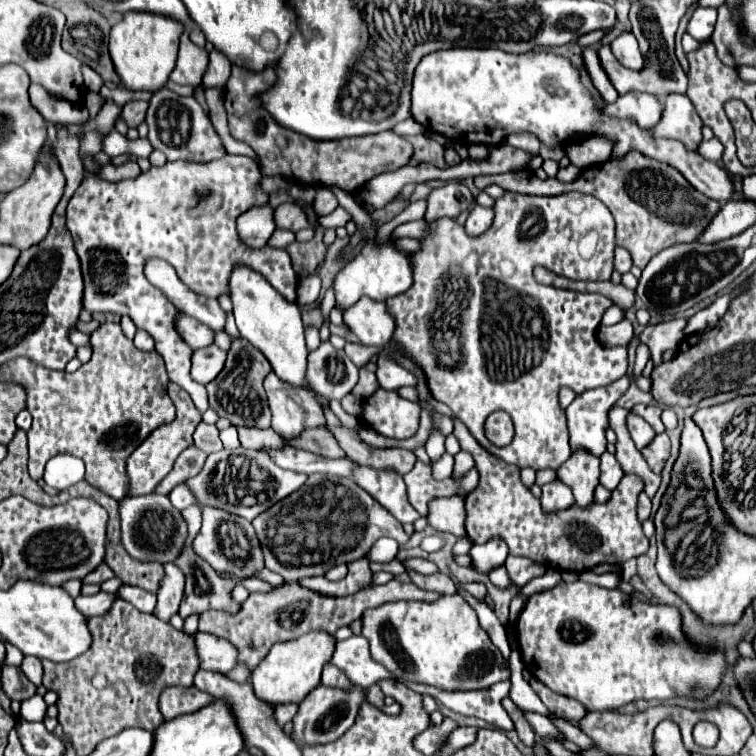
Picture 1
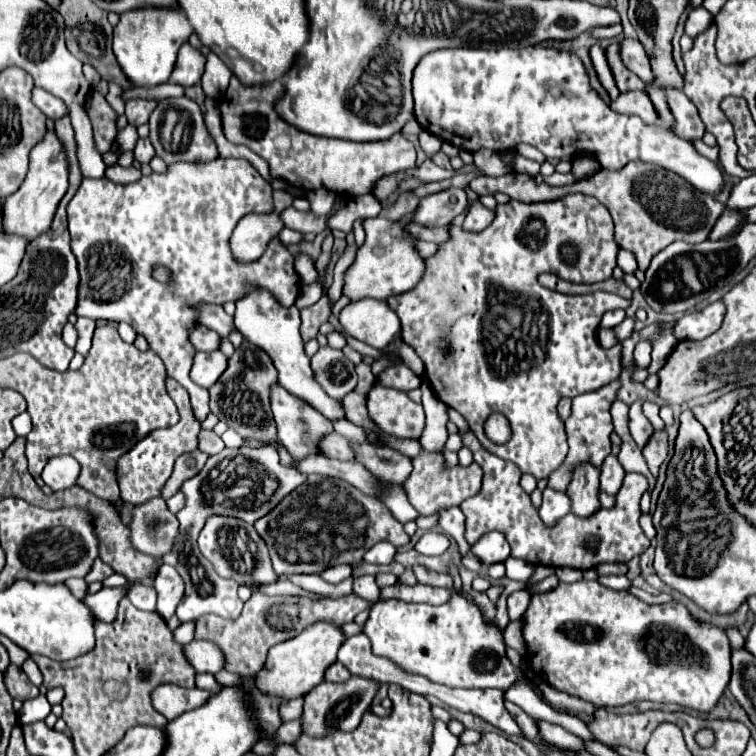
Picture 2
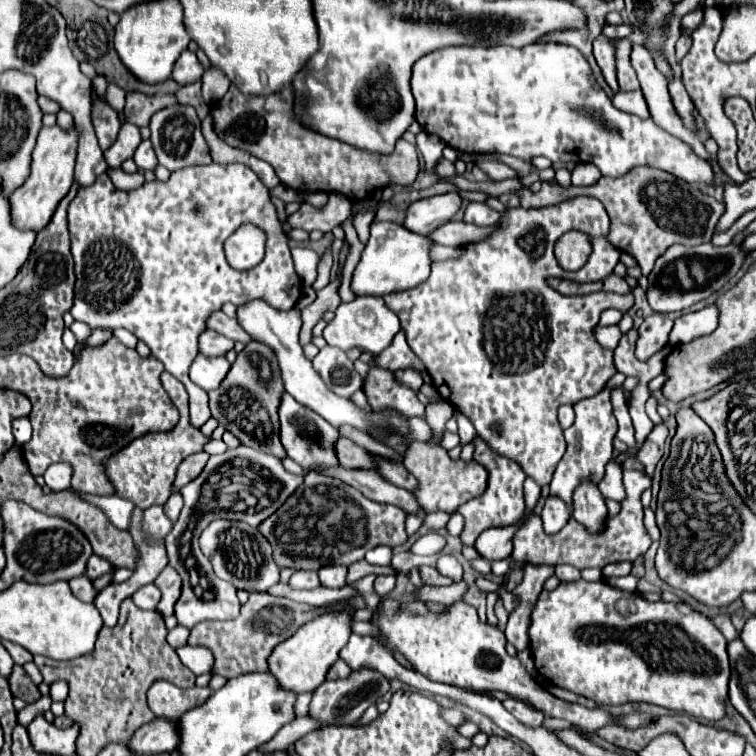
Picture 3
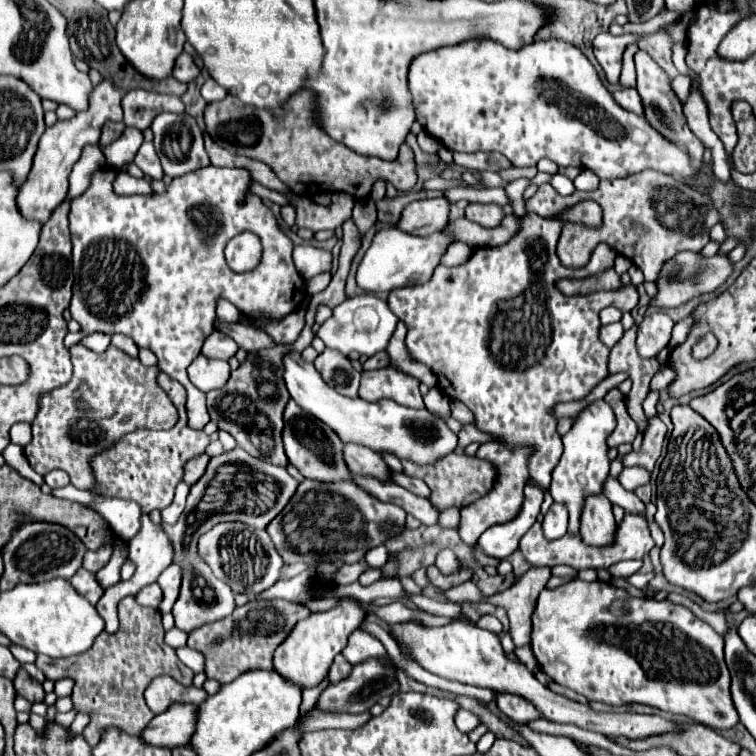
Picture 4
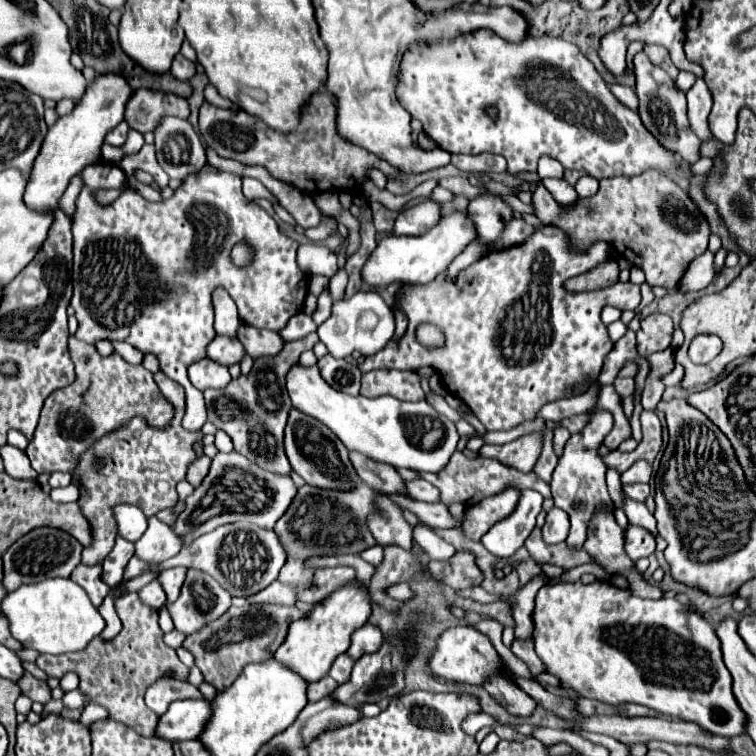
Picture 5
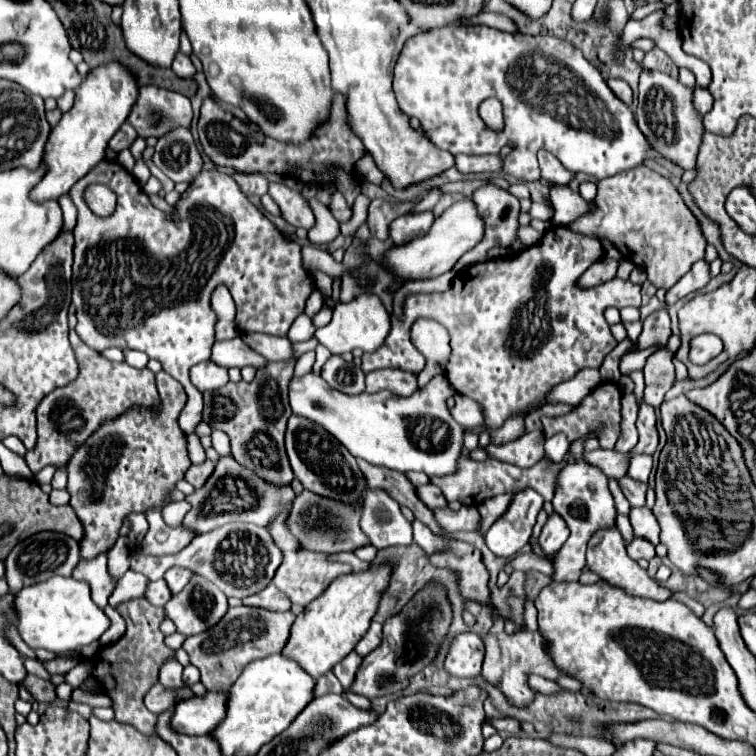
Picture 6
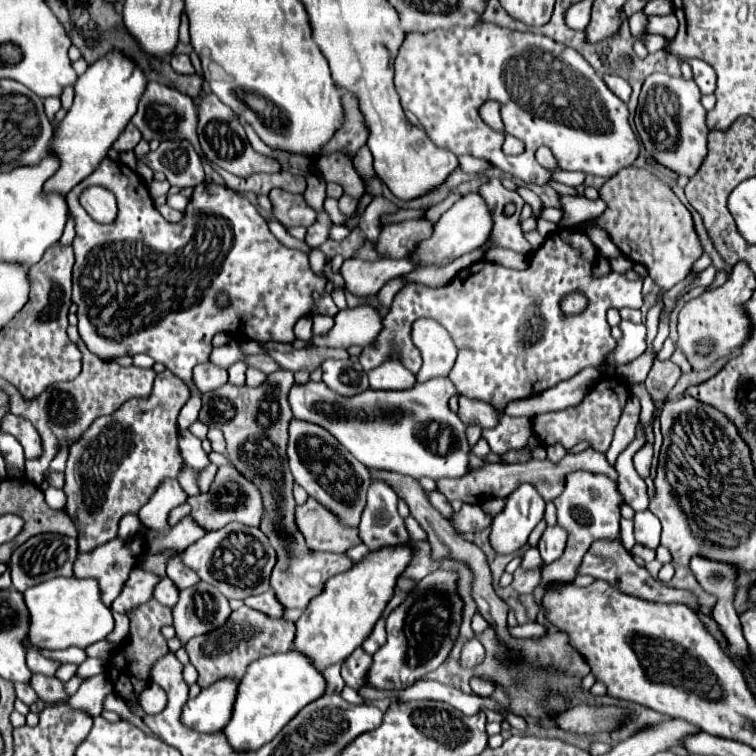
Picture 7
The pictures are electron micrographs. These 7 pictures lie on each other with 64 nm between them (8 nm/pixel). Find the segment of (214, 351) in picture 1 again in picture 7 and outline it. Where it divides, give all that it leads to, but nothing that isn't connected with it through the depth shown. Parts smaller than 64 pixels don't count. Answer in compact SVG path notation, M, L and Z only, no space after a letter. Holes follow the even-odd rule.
M210 362L198 364L194 368L194 384L200 392L212 392L228 382L228 372L224 368L216 368Z

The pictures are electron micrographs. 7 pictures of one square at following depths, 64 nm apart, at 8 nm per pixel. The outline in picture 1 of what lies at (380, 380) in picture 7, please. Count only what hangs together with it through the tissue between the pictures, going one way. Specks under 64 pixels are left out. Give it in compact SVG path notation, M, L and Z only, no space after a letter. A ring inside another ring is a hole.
M378 388L364 400L362 420L382 436L388 438L412 438L420 426L422 406L408 402L398 392Z

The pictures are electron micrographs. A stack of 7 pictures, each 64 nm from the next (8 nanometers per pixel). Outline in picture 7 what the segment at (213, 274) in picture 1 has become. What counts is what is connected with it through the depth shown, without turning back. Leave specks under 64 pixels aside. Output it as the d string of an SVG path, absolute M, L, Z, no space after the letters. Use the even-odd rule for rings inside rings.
M104 158L88 178L66 194L66 202L76 224L76 238L72 244L76 254L72 302L78 306L78 330L82 340L92 354L108 362L120 356L148 354L194 388L194 404L186 404L178 416L180 430L188 430L190 424L198 420L200 390L196 390L192 382L192 368L209 361L214 334L226 332L236 340L292 342L294 324L302 316L336 316L338 312L332 296L326 292L328 278L312 272L304 252L280 244L258 210L228 186L198 184L184 212L184 220L170 224L154 208L146 182L126 164ZM88 186L102 186L114 192L118 200L118 216L114 224L94 222L80 206L78 198ZM314 290L320 292L318 300L312 298ZM218 294L228 296L226 306L218 306ZM174 362L180 370L174 370Z

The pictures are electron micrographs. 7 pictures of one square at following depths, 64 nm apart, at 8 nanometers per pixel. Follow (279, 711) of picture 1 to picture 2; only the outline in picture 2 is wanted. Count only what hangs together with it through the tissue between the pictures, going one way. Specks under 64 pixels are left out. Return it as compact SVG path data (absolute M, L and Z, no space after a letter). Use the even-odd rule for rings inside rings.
M296 698L296 700L288 700L288 704L282 704L280 706L280 716L282 720L298 720L302 716L302 704L304 704L304 698Z

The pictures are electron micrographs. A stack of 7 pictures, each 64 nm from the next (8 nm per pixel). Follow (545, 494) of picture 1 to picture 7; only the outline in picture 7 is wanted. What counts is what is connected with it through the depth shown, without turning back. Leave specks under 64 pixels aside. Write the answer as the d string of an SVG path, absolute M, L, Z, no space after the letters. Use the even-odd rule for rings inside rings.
M560 526L546 528L546 532L538 542L538 550L544 564L552 564L554 560L558 560L564 554L564 548L566 548L566 532Z

